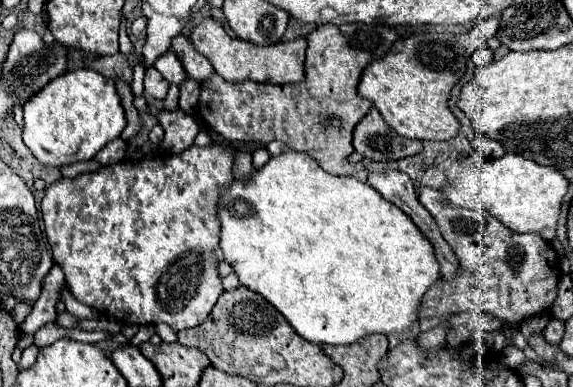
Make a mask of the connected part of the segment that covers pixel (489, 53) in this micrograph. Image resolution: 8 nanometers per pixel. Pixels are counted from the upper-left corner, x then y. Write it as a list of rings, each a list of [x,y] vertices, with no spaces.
[[[482,46],[472,54],[472,60],[474,60],[476,68],[482,68],[482,66],[486,66],[486,64],[490,64],[494,60],[494,50],[490,50],[488,46]]]

